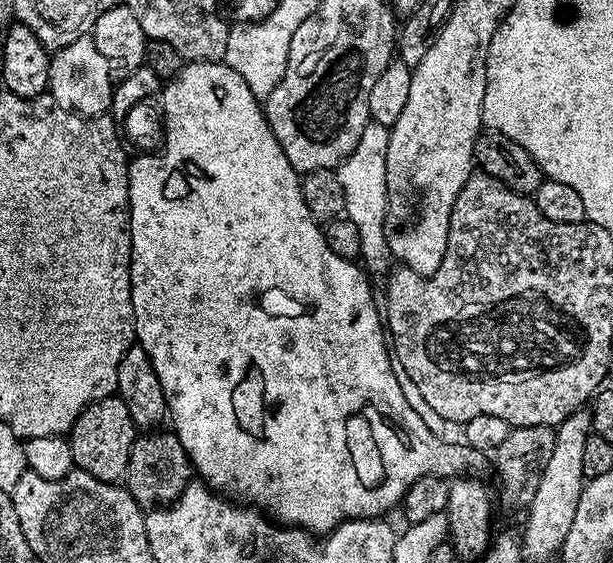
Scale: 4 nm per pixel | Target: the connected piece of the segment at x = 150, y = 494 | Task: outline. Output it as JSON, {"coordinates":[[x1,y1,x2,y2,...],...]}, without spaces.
{"coordinates":[[162,432,135,437,132,452,128,456,124,488,133,496,136,504,143,508,169,506,192,481,190,457,184,452,184,444,180,444,180,440,172,432,158,433]]}

